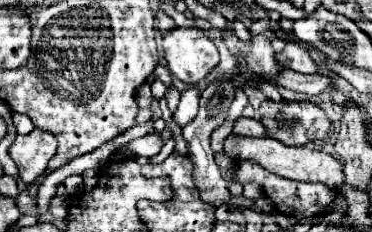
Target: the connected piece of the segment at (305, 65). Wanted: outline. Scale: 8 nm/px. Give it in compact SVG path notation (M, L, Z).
M287 42L285 50L277 58L289 70L295 70L295 72L301 72L301 74L317 74L319 72L317 62L309 56L307 50L297 46L295 42Z

